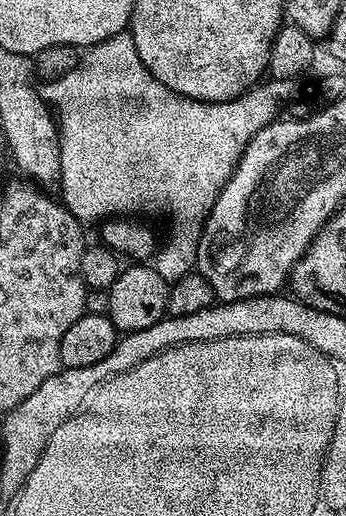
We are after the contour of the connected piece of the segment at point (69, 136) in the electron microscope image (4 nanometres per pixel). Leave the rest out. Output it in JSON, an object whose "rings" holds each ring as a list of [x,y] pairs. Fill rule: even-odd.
{"rings":[[[127,30],[115,34],[98,44],[88,45],[80,53],[75,70],[69,70],[67,74],[63,74],[63,78],[48,81],[44,85],[45,88],[42,87],[40,89],[41,96],[55,113],[57,131],[61,134],[61,178],[59,181],[61,193],[59,193],[59,199],[65,205],[65,209],[85,226],[93,223],[96,225],[98,222],[120,217],[122,214],[137,214],[133,212],[141,212],[144,208],[149,207],[171,209],[175,216],[173,233],[170,234],[169,241],[166,244],[164,241],[158,247],[155,255],[152,257],[151,267],[157,271],[159,278],[163,278],[167,282],[183,278],[189,272],[194,271],[197,263],[197,247],[199,246],[199,238],[201,237],[201,228],[205,224],[205,219],[209,217],[209,211],[215,206],[215,202],[219,198],[223,186],[227,186],[231,174],[237,168],[239,161],[241,161],[241,156],[247,150],[251,138],[255,138],[255,134],[259,134],[268,124],[278,119],[280,112],[277,111],[280,110],[281,103],[288,96],[296,94],[297,86],[299,86],[297,80],[275,80],[269,78],[264,82],[254,84],[253,87],[249,88],[241,96],[236,96],[233,100],[228,100],[222,104],[205,104],[202,100],[192,100],[186,96],[181,96],[167,86],[159,83],[149,73],[147,66],[143,66],[143,62],[139,58],[139,50],[135,50],[135,38]]]}

